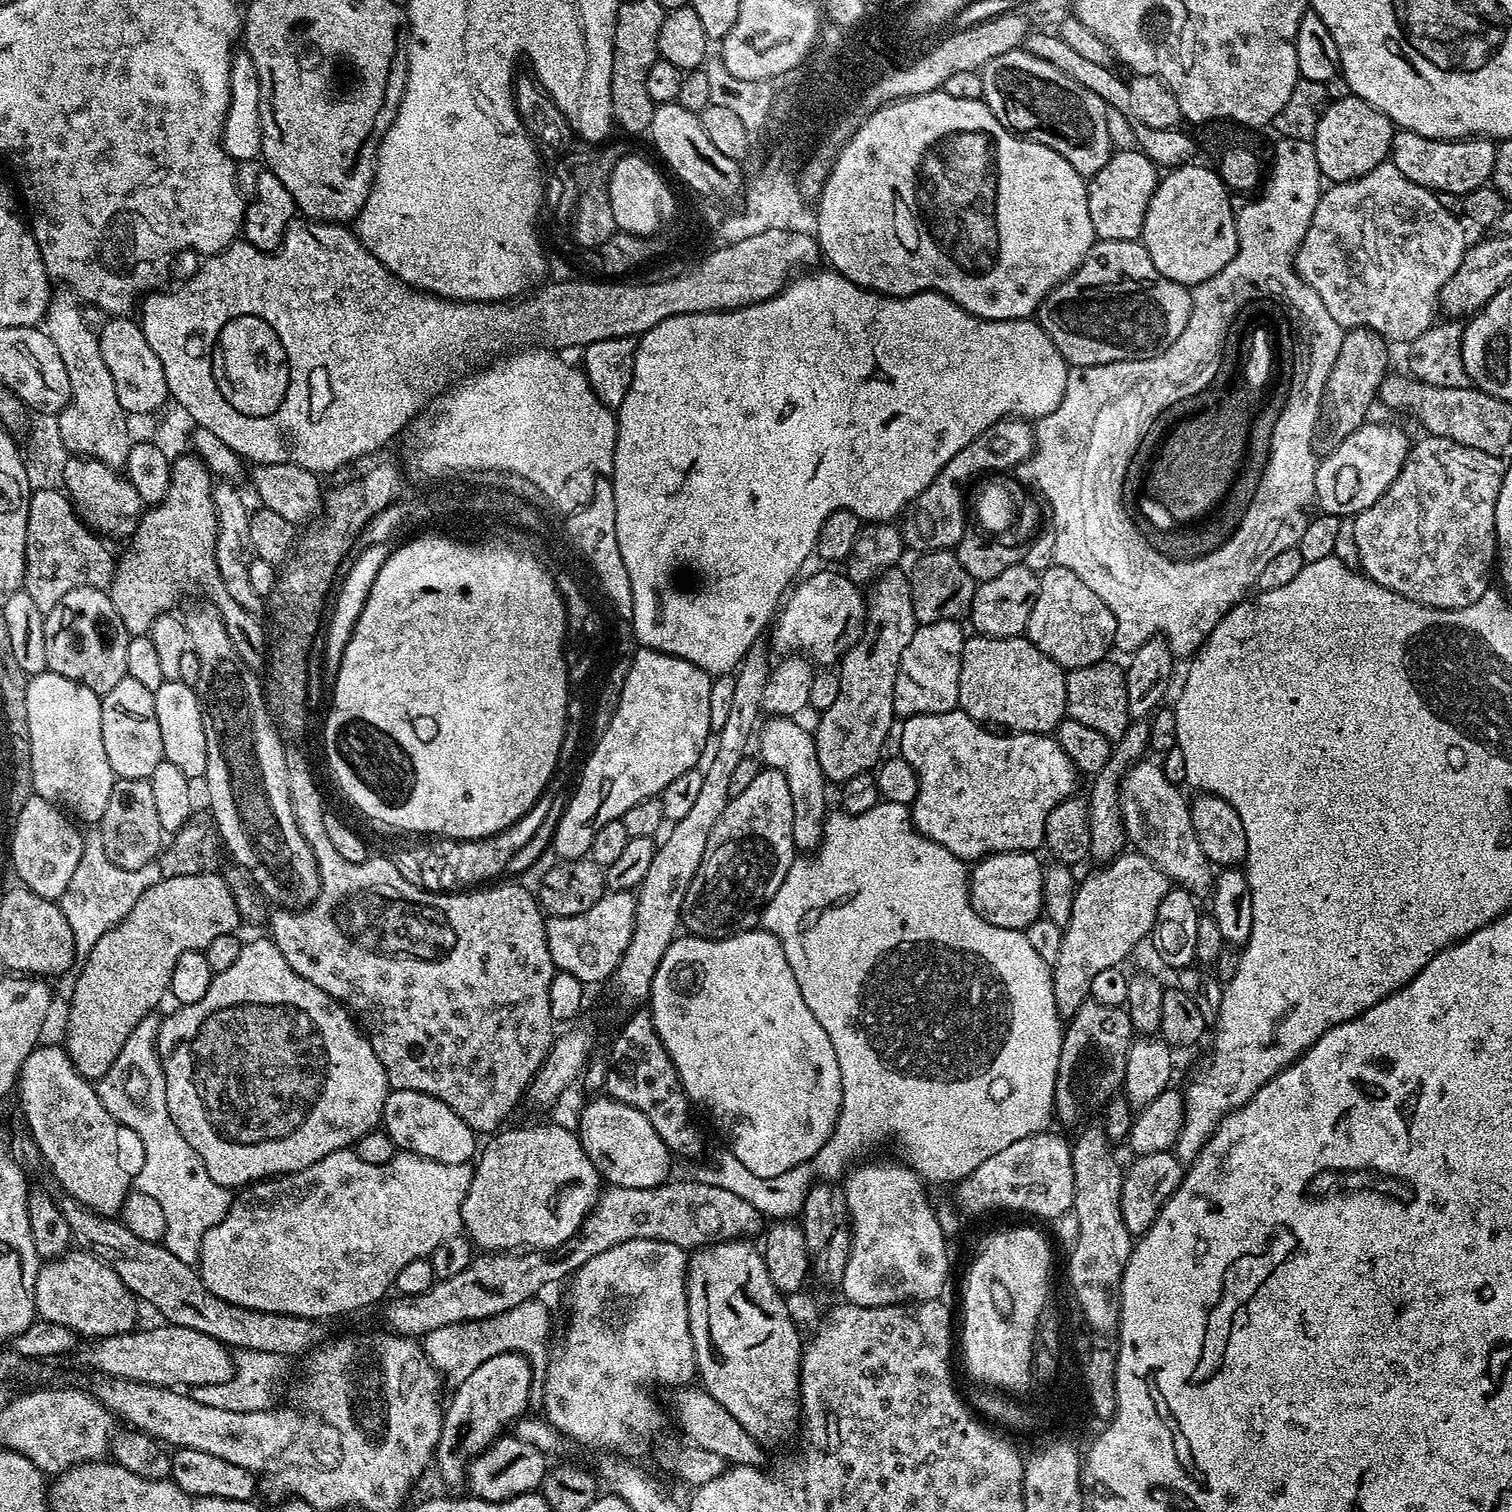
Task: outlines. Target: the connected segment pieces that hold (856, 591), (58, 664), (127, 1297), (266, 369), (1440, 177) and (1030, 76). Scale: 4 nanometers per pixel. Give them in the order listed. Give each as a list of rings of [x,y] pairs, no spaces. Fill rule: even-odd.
[[[828,570],[832,572],[816,572],[813,576],[805,575],[803,577],[804,585],[791,593],[792,601],[783,609],[782,615],[779,617],[780,629],[776,632],[776,656],[783,658],[793,654],[803,654],[812,661],[816,666],[832,666],[840,662],[845,652],[851,648],[857,637],[861,635],[861,631],[865,623],[866,613],[866,596],[863,591],[849,580],[847,575],[836,573],[836,570]]]
[[[85,587],[70,590],[45,615],[44,633],[46,634],[47,671],[56,672],[58,675],[71,680],[77,680],[98,694],[114,690],[114,686],[118,686],[118,682],[122,682],[122,678],[128,675],[126,646],[130,639],[130,633],[122,622],[122,618],[118,618],[118,610],[114,610],[112,597],[105,589]]]
[[[68,1250],[55,1259],[41,1263],[34,1290],[39,1319],[66,1326],[81,1337],[103,1338],[132,1332],[137,1327],[138,1304],[122,1278],[118,1278],[116,1271],[100,1257],[83,1250],[75,1251]]]
[[[254,318],[254,330],[248,330],[244,336],[246,340],[238,340],[240,344],[222,344],[220,348],[224,356],[218,352],[218,344],[212,350],[214,390],[218,390],[232,412],[250,414],[250,418],[258,416],[262,420],[266,416],[274,416],[288,398],[288,394],[284,394],[288,388],[288,354],[286,348],[282,348],[276,330],[264,318]]]
[[[1397,131],[1392,138],[1390,163],[1410,182],[1433,192],[1452,191],[1463,197],[1464,193],[1489,183],[1492,179],[1497,145],[1488,138],[1463,140],[1435,140],[1417,132]]]
[[[1017,50],[990,58],[979,69],[984,103],[1009,132],[1037,140],[1042,146],[1062,154],[1070,166],[1085,178],[1091,178],[1113,154],[1110,134],[1106,131],[1108,105],[1098,94],[1086,90],[1074,78],[1062,74],[1050,62],[1034,58],[1034,54]]]

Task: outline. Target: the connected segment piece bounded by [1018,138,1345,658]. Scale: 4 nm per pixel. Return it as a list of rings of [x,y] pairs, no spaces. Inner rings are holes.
[[[1283,138],[1277,139],[1275,142],[1277,143],[1276,157],[1273,160],[1271,157],[1270,160],[1270,175],[1267,177],[1267,180],[1269,179],[1268,185],[1266,185],[1266,180],[1266,183],[1263,185],[1263,188],[1265,187],[1264,191],[1261,191],[1256,196],[1260,204],[1257,204],[1255,199],[1252,198],[1247,201],[1244,209],[1239,209],[1236,212],[1238,246],[1236,247],[1234,258],[1230,258],[1228,265],[1218,274],[1214,274],[1216,277],[1216,288],[1212,288],[1212,292],[1216,292],[1216,296],[1212,296],[1212,300],[1216,300],[1216,312],[1236,312],[1236,304],[1240,304],[1240,300],[1244,300],[1244,296],[1252,295],[1252,288],[1258,288],[1258,282],[1262,282],[1262,276],[1274,276],[1272,270],[1278,268],[1282,272],[1282,280],[1290,280],[1292,282],[1292,300],[1294,300],[1294,304],[1298,308],[1300,328],[1304,328],[1304,336],[1308,336],[1308,348],[1312,348],[1312,364],[1296,364],[1296,384],[1292,385],[1292,400],[1288,400],[1288,407],[1284,410],[1284,415],[1280,417],[1280,423],[1276,428],[1276,435],[1273,441],[1272,463],[1269,464],[1268,473],[1264,476],[1263,484],[1260,485],[1260,490],[1256,493],[1256,499],[1252,502],[1252,508],[1248,509],[1243,528],[1240,529],[1240,532],[1236,533],[1236,538],[1226,548],[1222,548],[1222,552],[1216,552],[1216,554],[1208,556],[1200,564],[1176,564],[1176,562],[1170,562],[1170,560],[1158,556],[1136,534],[1136,530],[1128,524],[1126,516],[1121,515],[1119,503],[1121,472],[1124,472],[1124,465],[1128,463],[1128,456],[1132,455],[1132,449],[1136,446],[1137,436],[1140,436],[1140,432],[1147,427],[1148,421],[1156,414],[1157,409],[1164,408],[1166,404],[1177,400],[1176,388],[1168,388],[1168,356],[1164,353],[1158,354],[1154,358],[1146,358],[1145,360],[1123,360],[1122,362],[1110,362],[1109,364],[1086,366],[1085,368],[1069,367],[1068,377],[1066,378],[1066,394],[1062,394],[1062,402],[1058,402],[1058,406],[1053,412],[1041,416],[1039,420],[1035,421],[1034,451],[1018,468],[1018,473],[1020,472],[1018,474],[1019,479],[1024,482],[1027,482],[1026,480],[1033,480],[1040,487],[1041,494],[1048,499],[1049,506],[1052,507],[1052,524],[1056,527],[1056,537],[1050,540],[1050,546],[1054,550],[1055,563],[1066,570],[1074,570],[1074,574],[1078,574],[1078,578],[1082,578],[1082,582],[1086,582],[1086,586],[1090,586],[1090,590],[1094,590],[1094,594],[1098,594],[1098,598],[1102,598],[1106,602],[1106,606],[1110,606],[1110,614],[1114,614],[1114,622],[1116,623],[1115,647],[1117,649],[1121,648],[1126,654],[1132,654],[1145,641],[1163,634],[1177,657],[1191,657],[1199,649],[1200,645],[1208,639],[1209,634],[1214,630],[1214,626],[1219,622],[1221,616],[1225,616],[1235,604],[1240,603],[1241,600],[1249,595],[1248,587],[1251,589],[1255,585],[1258,574],[1262,574],[1266,562],[1270,562],[1270,558],[1275,558],[1277,554],[1282,554],[1282,550],[1295,548],[1299,545],[1300,539],[1302,538],[1302,530],[1306,530],[1310,513],[1313,511],[1311,508],[1314,508],[1316,504],[1316,466],[1318,463],[1318,453],[1314,447],[1314,441],[1318,435],[1318,425],[1320,423],[1320,403],[1324,397],[1324,387],[1328,381],[1328,369],[1334,366],[1334,362],[1338,358],[1338,350],[1342,350],[1342,338],[1344,337],[1345,329],[1341,328],[1338,322],[1334,322],[1334,318],[1330,314],[1330,310],[1326,310],[1326,305],[1322,302],[1322,298],[1318,298],[1316,291],[1306,281],[1300,278],[1300,273],[1296,271],[1294,263],[1296,252],[1300,249],[1300,244],[1304,241],[1306,230],[1310,226],[1310,218],[1314,218],[1314,210],[1318,206],[1322,191],[1322,177],[1320,175],[1320,167],[1318,166],[1318,158],[1316,157],[1315,143],[1312,140],[1286,140]]]

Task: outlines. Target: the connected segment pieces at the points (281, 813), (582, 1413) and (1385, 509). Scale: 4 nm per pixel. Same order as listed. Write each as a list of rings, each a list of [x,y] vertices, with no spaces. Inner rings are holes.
[[[213,607],[206,612],[196,612],[187,617],[191,651],[196,652],[200,677],[195,686],[204,713],[202,722],[206,726],[206,770],[203,783],[208,783],[208,804],[212,807],[211,819],[220,832],[223,847],[241,864],[251,883],[269,901],[284,910],[309,908],[320,893],[320,871],[312,848],[302,838],[294,822],[294,810],[290,806],[290,790],[286,774],[285,741],[280,741],[272,716],[264,705],[260,684],[252,676],[240,676],[242,665],[232,648],[230,634],[226,634],[224,623]]]
[[[631,1240],[630,1242],[622,1242],[618,1246],[614,1246],[610,1250],[606,1250],[602,1254],[598,1254],[598,1258],[590,1258],[590,1262],[583,1264],[579,1270],[577,1270],[575,1276],[571,1277],[570,1285],[572,1284],[572,1321],[568,1324],[568,1329],[564,1332],[564,1341],[556,1348],[556,1353],[554,1351],[551,1353],[548,1362],[548,1373],[545,1378],[545,1388],[544,1388],[544,1401],[542,1403],[542,1410],[544,1410],[543,1415],[546,1417],[548,1423],[553,1424],[556,1427],[557,1432],[560,1433],[561,1437],[573,1440],[576,1444],[585,1444],[588,1448],[604,1448],[600,1450],[607,1450],[612,1454],[623,1454],[628,1458],[636,1458],[639,1452],[644,1452],[648,1448],[648,1441],[651,1440],[652,1435],[659,1430],[664,1424],[664,1416],[660,1413],[660,1408],[658,1405],[652,1401],[652,1396],[643,1388],[643,1384],[652,1384],[657,1380],[660,1384],[672,1384],[671,1386],[684,1386],[689,1383],[688,1380],[697,1375],[698,1369],[696,1367],[696,1347],[692,1341],[691,1330],[688,1328],[688,1289],[686,1287],[686,1281],[688,1279],[688,1266],[690,1260],[686,1255],[685,1249],[674,1246],[670,1242],[662,1242],[661,1240]]]
[[[1425,435],[1424,440],[1420,440],[1411,445],[1408,450],[1408,456],[1404,460],[1402,470],[1398,474],[1398,478],[1394,478],[1394,482],[1386,490],[1386,494],[1382,494],[1382,498],[1378,498],[1378,502],[1374,502],[1374,506],[1370,506],[1366,510],[1356,513],[1352,524],[1352,540],[1356,543],[1356,552],[1360,555],[1359,567],[1364,575],[1369,576],[1372,580],[1377,580],[1384,588],[1393,588],[1398,594],[1402,594],[1411,600],[1417,600],[1420,604],[1425,604],[1431,608],[1461,608],[1462,606],[1470,606],[1474,602],[1478,602],[1478,598],[1482,598],[1482,594],[1489,591],[1488,575],[1493,575],[1494,565],[1497,563],[1496,555],[1496,523],[1494,522],[1494,514],[1498,506],[1498,490],[1502,486],[1502,478],[1506,467],[1505,461],[1494,458],[1490,454],[1482,454],[1482,450],[1474,450],[1470,446],[1462,446],[1458,442],[1454,442],[1450,438],[1442,438],[1441,436]]]

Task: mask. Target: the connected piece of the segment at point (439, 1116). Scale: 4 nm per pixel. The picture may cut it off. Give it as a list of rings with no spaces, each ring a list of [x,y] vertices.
[[[418,1090],[389,1091],[384,1103],[382,1127],[390,1134],[390,1138],[394,1138],[400,1152],[412,1152],[415,1156],[430,1158],[434,1162],[467,1164],[478,1152],[478,1144],[476,1148],[477,1133],[473,1132],[470,1126],[466,1126],[466,1122],[462,1122],[462,1118],[458,1118],[458,1114],[454,1114],[454,1110],[450,1110],[450,1106],[446,1106],[446,1102],[442,1102],[430,1094],[422,1094]]]

